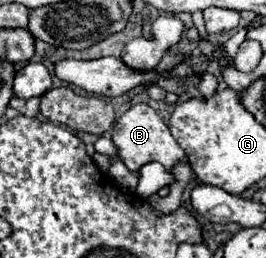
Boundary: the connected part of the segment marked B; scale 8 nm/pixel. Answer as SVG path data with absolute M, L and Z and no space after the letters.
M137 103L133 105L127 113L123 113L113 127L113 135L111 135L115 147L117 147L117 157L127 165L129 171L139 173L139 167L149 163L149 161L159 161L163 163L169 171L173 169L175 163L185 161L185 151L179 147L179 143L173 139L169 127L165 125L165 121L159 117L159 113L149 107L147 103Z

